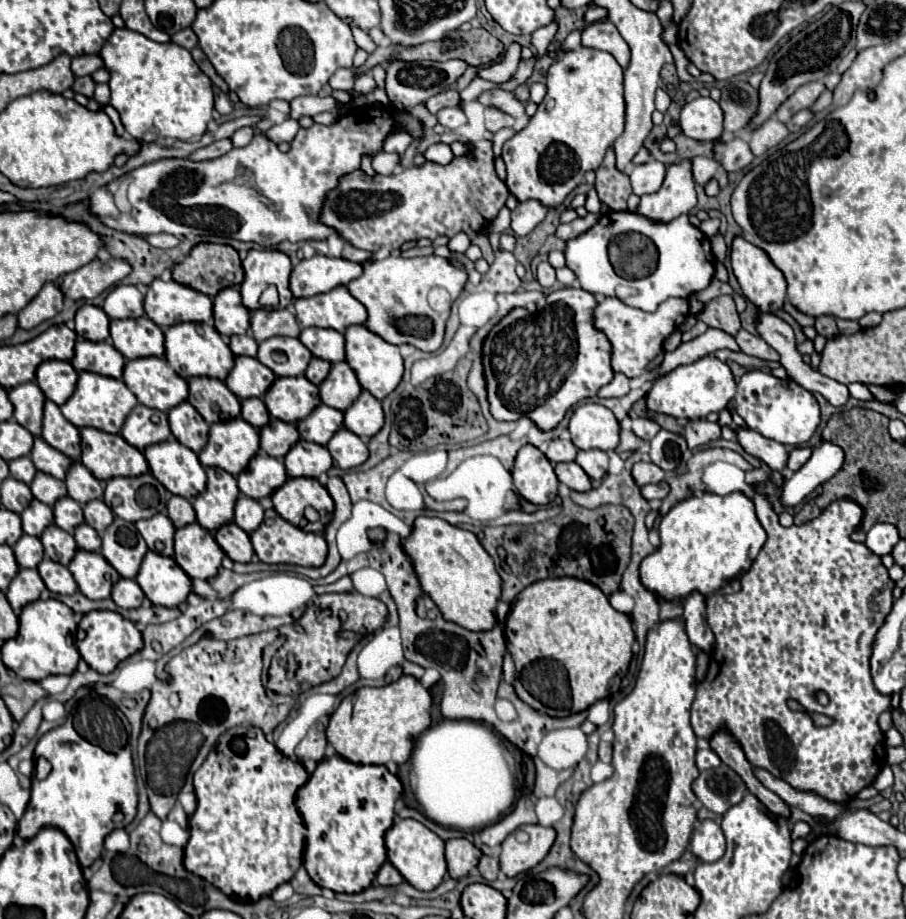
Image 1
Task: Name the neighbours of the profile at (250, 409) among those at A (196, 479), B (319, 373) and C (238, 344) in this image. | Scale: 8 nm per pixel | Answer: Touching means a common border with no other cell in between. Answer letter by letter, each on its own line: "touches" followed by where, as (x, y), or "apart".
A: apart
B: apart
C: apart

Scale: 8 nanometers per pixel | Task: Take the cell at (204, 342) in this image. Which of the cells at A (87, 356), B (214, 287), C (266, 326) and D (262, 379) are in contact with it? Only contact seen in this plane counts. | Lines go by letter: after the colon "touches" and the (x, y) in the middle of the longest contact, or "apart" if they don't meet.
A: apart
B: apart
C: apart
D: touches (230, 369)

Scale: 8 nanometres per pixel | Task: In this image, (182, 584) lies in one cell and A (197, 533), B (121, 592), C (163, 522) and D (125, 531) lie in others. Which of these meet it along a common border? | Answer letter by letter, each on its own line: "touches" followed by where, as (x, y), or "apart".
A: touches (182, 569)
B: touches (140, 587)
C: touches (161, 554)
D: touches (140, 565)

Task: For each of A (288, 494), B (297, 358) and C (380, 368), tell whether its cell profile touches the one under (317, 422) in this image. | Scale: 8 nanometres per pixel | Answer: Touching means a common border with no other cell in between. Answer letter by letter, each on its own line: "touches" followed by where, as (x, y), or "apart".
A: apart
B: apart
C: apart

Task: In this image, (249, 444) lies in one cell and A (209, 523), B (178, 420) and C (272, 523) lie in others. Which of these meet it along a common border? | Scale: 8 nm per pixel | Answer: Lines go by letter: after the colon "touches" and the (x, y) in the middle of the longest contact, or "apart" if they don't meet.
A: touches (223, 469)
B: touches (207, 440)
C: apart

